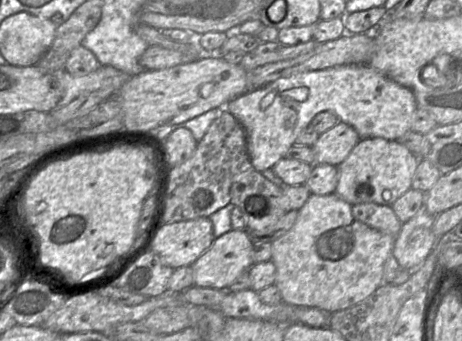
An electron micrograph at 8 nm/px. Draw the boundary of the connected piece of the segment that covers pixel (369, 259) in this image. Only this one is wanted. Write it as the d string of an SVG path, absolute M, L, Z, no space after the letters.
M335 193L311 194L298 211L292 228L272 242L271 260L276 266L275 285L281 292L282 302L334 313L362 302L384 283L384 263L393 254L396 237L382 233L355 219L352 206Z

